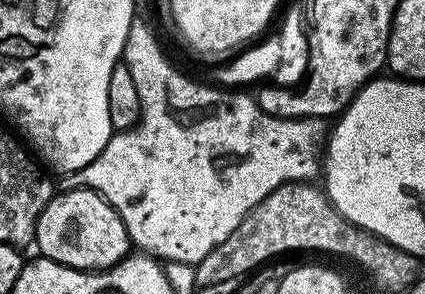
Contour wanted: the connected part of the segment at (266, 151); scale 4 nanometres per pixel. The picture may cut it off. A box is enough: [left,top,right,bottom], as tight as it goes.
[58,19,330,267]

